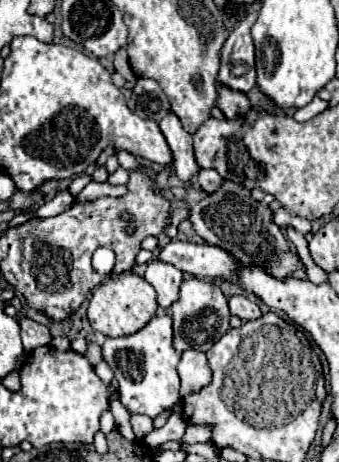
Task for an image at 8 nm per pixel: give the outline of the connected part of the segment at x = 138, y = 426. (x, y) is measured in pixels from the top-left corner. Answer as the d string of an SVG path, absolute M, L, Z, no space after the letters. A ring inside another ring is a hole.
M132 416L130 422L132 422L134 436L136 436L138 440L142 440L146 434L150 434L150 422L152 422L150 418L144 418L144 416Z

